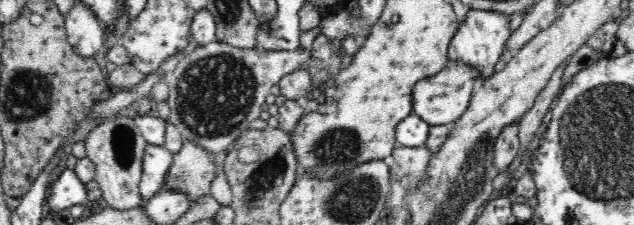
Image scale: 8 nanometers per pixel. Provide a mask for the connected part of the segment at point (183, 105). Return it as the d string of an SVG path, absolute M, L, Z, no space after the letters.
M222 41L197 45L190 54L181 56L176 70L165 82L169 88L167 99L170 107L170 123L176 125L184 139L208 149L216 163L218 176L210 184L209 193L221 207L230 207L232 192L223 171L226 149L239 139L248 129L252 120L265 112L265 98L270 87L282 75L295 68L307 68L310 51L298 48L294 51L266 51L261 47L240 48Z

